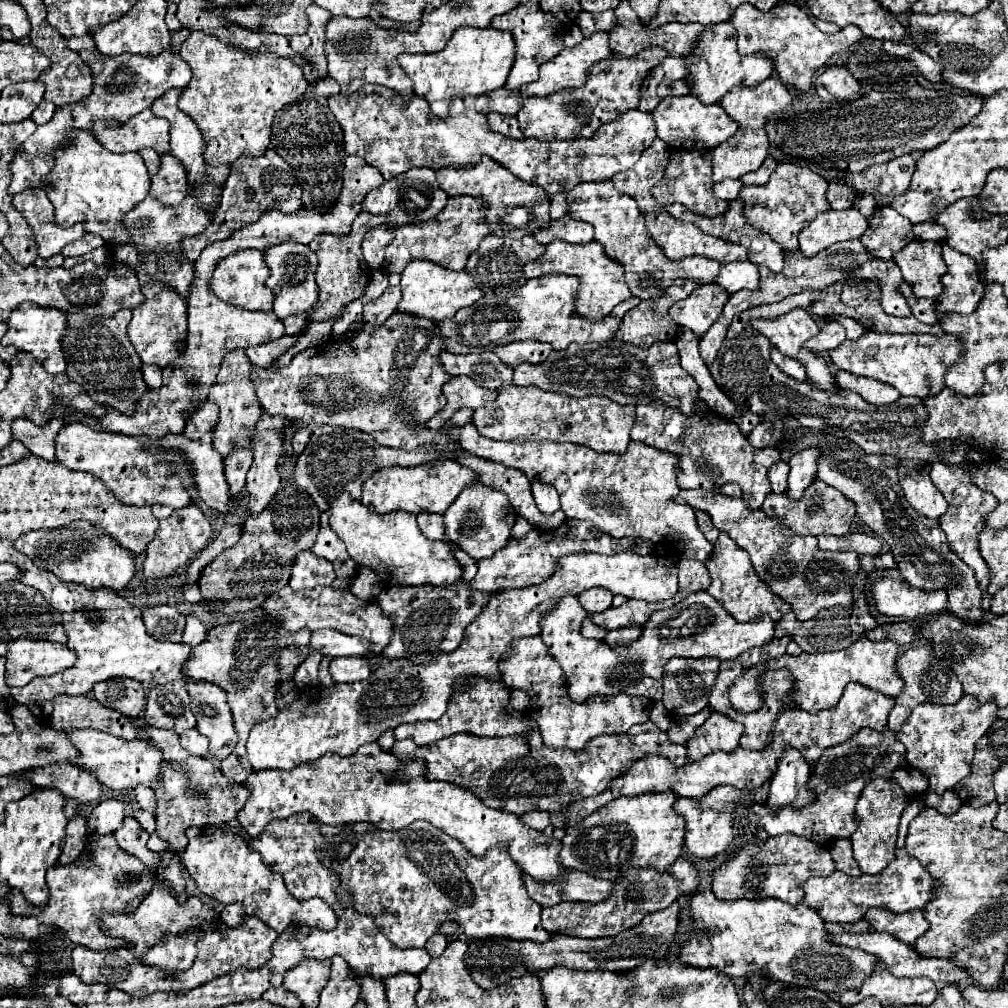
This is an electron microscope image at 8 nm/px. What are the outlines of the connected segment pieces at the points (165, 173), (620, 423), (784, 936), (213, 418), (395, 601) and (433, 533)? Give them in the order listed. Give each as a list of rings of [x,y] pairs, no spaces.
[[[173,154],[161,156],[161,168],[151,180],[151,196],[165,206],[177,206],[187,196],[187,176],[183,164]]]
[[[513,384],[501,386],[499,396],[487,406],[474,411],[472,422],[479,432],[491,440],[525,442],[525,440],[549,440],[549,442],[575,442],[589,446],[597,452],[623,454],[631,442],[629,430],[635,420],[633,406],[621,406],[607,396],[573,398],[557,392],[543,392],[537,386],[519,388]]]
[[[705,890],[691,898],[691,916],[695,920],[695,932],[681,948],[679,958],[691,966],[725,970],[725,974],[731,978],[747,976],[753,970],[767,970],[773,980],[781,980],[795,986],[811,986],[827,994],[841,994],[843,990],[861,986],[861,982],[865,982],[865,978],[875,972],[875,966],[879,962],[879,958],[871,958],[871,954],[863,950],[835,946],[835,942],[827,942],[825,920],[821,920],[819,914],[815,914],[815,910],[805,904],[787,906],[787,902],[779,902],[779,898],[763,898],[759,902],[745,898],[719,902],[719,898],[715,898],[711,890]]]
[[[203,402],[203,406],[187,420],[183,436],[189,440],[199,440],[203,434],[211,432],[219,422],[219,408],[211,402]]]
[[[453,544],[453,554],[463,566],[463,576],[453,586],[391,586],[385,588],[377,602],[387,614],[387,618],[393,620],[393,638],[387,646],[387,650],[381,654],[387,660],[409,660],[413,664],[425,664],[439,654],[451,654],[459,642],[463,640],[465,628],[475,620],[483,606],[487,606],[491,594],[483,594],[481,590],[471,588],[471,578],[477,572],[477,564],[471,556],[467,556],[461,548]]]
[[[419,514],[417,524],[419,524],[419,530],[423,532],[425,538],[443,540],[443,536],[445,536],[443,516],[439,516],[439,514]]]

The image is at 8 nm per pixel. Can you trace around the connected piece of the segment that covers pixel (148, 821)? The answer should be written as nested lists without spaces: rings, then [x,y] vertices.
[[[137,810],[135,814],[133,814],[137,820],[139,820],[139,824],[149,832],[149,834],[153,834],[155,832],[155,816],[151,814],[151,812],[145,812],[145,810]]]

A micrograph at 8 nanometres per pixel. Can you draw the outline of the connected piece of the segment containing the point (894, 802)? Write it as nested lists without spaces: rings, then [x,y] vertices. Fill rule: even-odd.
[[[875,778],[871,780],[855,806],[855,814],[859,818],[857,830],[851,834],[853,842],[853,858],[861,866],[865,874],[879,874],[893,858],[895,858],[895,842],[897,842],[897,828],[901,820],[901,812],[907,806],[907,794],[895,780]]]

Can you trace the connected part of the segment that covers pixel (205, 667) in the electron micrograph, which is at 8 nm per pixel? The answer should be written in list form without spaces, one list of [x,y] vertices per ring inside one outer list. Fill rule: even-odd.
[[[255,612],[247,614],[247,618],[243,620],[219,624],[209,630],[205,642],[191,650],[191,660],[183,666],[183,672],[191,674],[191,678],[205,678],[207,682],[211,680],[227,692],[227,702],[233,710],[233,720],[239,732],[239,742],[231,756],[221,762],[221,772],[229,780],[239,784],[243,784],[253,774],[253,768],[245,752],[249,730],[255,724],[271,720],[275,718],[275,714],[279,714],[275,706],[275,686],[281,682],[277,668],[279,654],[285,648],[301,650],[303,646],[307,646],[311,638],[311,630],[299,630],[291,634],[289,630],[283,630],[283,626],[279,626],[277,620],[279,618],[271,618],[269,614]]]

